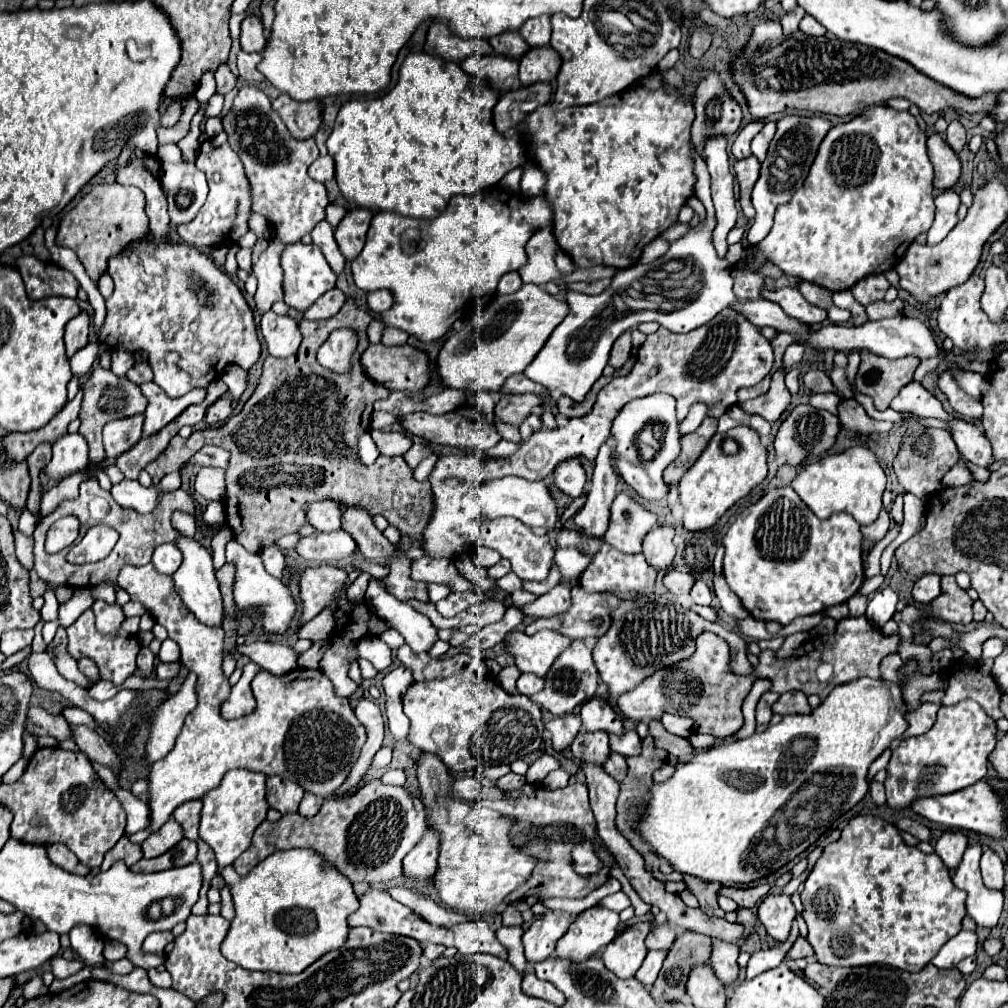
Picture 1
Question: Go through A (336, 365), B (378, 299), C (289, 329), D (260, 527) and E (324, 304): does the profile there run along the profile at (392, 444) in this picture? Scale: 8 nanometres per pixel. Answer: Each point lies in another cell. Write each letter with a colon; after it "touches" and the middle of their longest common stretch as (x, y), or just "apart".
A: apart
B: apart
C: apart
D: touches (392, 455)
E: apart

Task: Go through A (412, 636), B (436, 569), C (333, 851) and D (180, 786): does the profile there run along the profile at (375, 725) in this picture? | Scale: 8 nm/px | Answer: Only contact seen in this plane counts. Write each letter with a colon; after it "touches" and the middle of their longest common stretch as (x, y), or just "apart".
A: apart
B: apart
C: touches (343, 794)
D: touches (350, 771)

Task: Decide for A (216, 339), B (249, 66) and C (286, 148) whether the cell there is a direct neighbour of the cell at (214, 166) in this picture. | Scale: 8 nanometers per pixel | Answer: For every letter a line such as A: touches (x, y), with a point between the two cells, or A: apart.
A: touches (194, 247)
B: apart
C: touches (243, 167)

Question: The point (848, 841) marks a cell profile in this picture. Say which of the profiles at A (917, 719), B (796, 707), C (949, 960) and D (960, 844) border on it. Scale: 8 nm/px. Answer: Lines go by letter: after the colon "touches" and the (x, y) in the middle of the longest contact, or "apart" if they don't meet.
A: apart
B: apart
C: touches (943, 945)
D: touches (942, 860)

